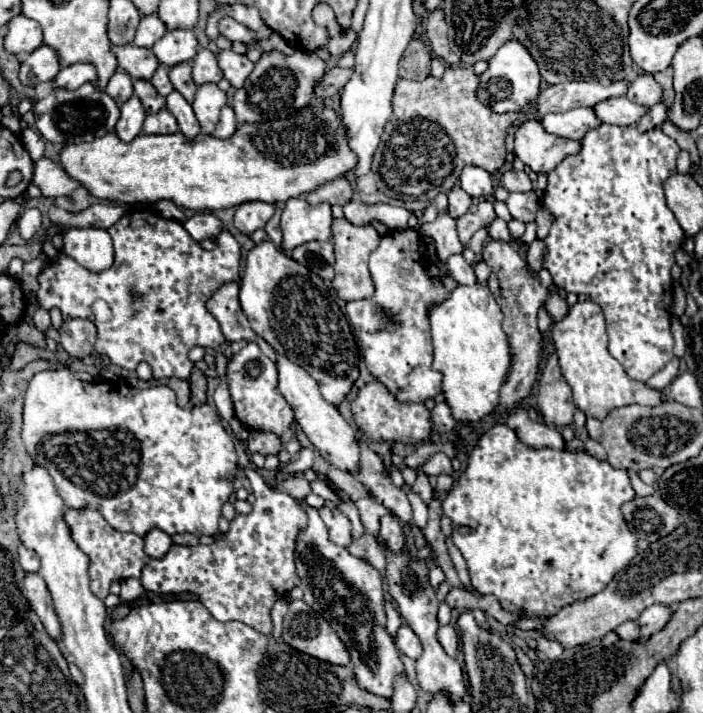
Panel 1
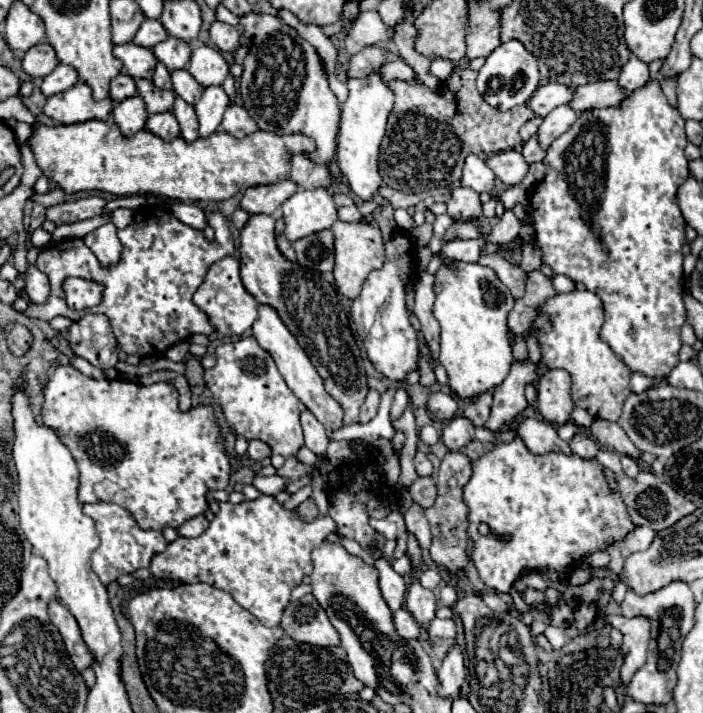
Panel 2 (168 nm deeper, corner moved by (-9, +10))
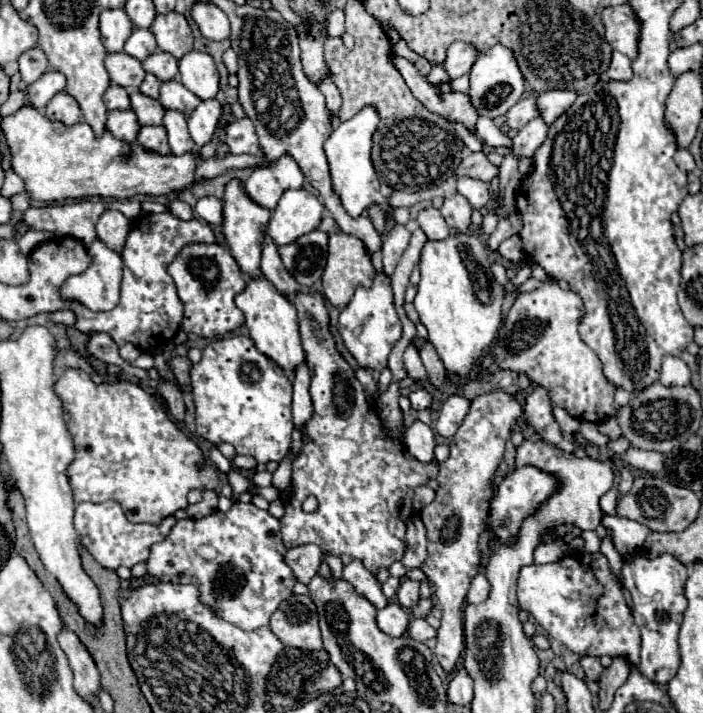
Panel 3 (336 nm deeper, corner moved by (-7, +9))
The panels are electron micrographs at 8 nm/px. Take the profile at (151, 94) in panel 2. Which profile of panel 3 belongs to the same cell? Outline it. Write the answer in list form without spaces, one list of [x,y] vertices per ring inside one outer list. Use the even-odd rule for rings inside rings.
[[[138,90],[130,92],[130,108],[138,118],[140,126],[160,126],[164,118],[164,110],[158,100],[146,98],[144,94],[138,94]]]

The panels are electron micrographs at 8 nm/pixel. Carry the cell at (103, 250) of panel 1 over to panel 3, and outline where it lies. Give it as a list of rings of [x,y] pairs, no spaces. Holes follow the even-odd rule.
[[[96,240],[88,246],[92,256],[92,266],[82,274],[70,276],[62,285],[62,296],[82,302],[90,310],[112,310],[120,300],[120,282],[122,282],[122,258],[110,250],[104,242]]]

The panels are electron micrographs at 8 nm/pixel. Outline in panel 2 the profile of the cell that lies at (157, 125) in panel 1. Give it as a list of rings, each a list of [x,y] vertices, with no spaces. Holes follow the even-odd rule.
[[[166,111],[166,113],[154,113],[148,117],[146,121],[146,129],[164,137],[164,139],[172,139],[172,137],[178,137],[180,135],[180,125],[174,117],[172,111]]]

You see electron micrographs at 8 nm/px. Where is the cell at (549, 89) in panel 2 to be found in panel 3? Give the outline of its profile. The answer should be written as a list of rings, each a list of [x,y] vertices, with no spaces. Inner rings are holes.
[[[522,98],[506,112],[506,124],[512,130],[520,130],[526,122],[530,122],[536,116],[538,116],[538,110],[534,110],[534,98]]]

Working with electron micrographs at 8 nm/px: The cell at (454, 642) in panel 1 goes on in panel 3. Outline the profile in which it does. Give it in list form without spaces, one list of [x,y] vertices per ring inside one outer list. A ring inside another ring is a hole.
[[[416,618],[416,620],[412,620],[412,622],[408,624],[406,634],[408,634],[410,638],[414,638],[414,640],[424,642],[424,640],[428,640],[428,638],[434,638],[434,636],[436,636],[436,630],[434,630],[424,618]]]

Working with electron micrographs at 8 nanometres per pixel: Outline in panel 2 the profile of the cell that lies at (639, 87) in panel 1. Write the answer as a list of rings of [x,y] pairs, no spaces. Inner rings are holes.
[[[630,57],[628,65],[624,65],[618,83],[626,89],[626,91],[636,91],[642,89],[646,83],[650,81],[650,67],[648,63],[640,61],[638,57]]]

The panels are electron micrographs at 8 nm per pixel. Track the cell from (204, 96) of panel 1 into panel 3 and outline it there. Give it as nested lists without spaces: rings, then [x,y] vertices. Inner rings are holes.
[[[218,100],[200,102],[200,106],[190,114],[188,130],[198,148],[202,148],[212,140],[220,116],[222,116],[222,106]]]

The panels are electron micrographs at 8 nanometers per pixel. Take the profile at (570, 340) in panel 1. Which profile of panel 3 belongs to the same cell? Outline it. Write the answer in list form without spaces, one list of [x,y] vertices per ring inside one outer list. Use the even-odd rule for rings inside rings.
[[[548,278],[536,290],[518,294],[490,352],[498,368],[526,374],[534,386],[546,388],[552,406],[564,408],[578,420],[602,422],[614,414],[612,402],[616,388],[606,382],[602,362],[582,342],[578,318],[582,318],[582,300],[578,294],[562,290],[556,280]]]

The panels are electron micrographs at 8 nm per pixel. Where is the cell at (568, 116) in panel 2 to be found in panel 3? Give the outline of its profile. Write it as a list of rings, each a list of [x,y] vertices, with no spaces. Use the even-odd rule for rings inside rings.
[[[534,118],[530,120],[526,126],[522,126],[518,130],[518,134],[512,138],[508,150],[510,150],[510,156],[532,156],[534,150],[538,146],[542,146],[542,142],[546,140],[546,130],[548,126],[542,126],[542,118]]]

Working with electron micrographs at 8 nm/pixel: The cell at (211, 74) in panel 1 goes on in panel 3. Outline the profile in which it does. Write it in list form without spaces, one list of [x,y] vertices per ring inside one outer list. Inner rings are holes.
[[[190,52],[178,60],[180,82],[200,100],[210,100],[218,92],[218,70],[212,56],[204,52]]]

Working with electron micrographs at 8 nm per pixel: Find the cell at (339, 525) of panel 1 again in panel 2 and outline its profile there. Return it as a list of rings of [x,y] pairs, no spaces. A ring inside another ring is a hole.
[[[262,495],[256,501],[238,505],[220,503],[220,513],[200,537],[178,537],[172,541],[166,551],[152,557],[150,571],[158,579],[182,583],[202,581],[222,589],[264,625],[278,627],[292,589],[302,583],[304,575],[312,573],[312,547],[320,545],[320,541],[334,531],[336,523],[330,515],[304,521],[298,509],[286,509],[272,495]]]

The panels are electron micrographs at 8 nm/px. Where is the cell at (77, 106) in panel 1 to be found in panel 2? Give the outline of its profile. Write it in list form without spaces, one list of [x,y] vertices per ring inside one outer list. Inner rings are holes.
[[[78,81],[72,89],[48,97],[44,105],[44,115],[60,125],[72,125],[90,119],[108,121],[112,109],[114,109],[114,101],[110,97],[96,101],[92,97],[92,89],[84,81]]]

